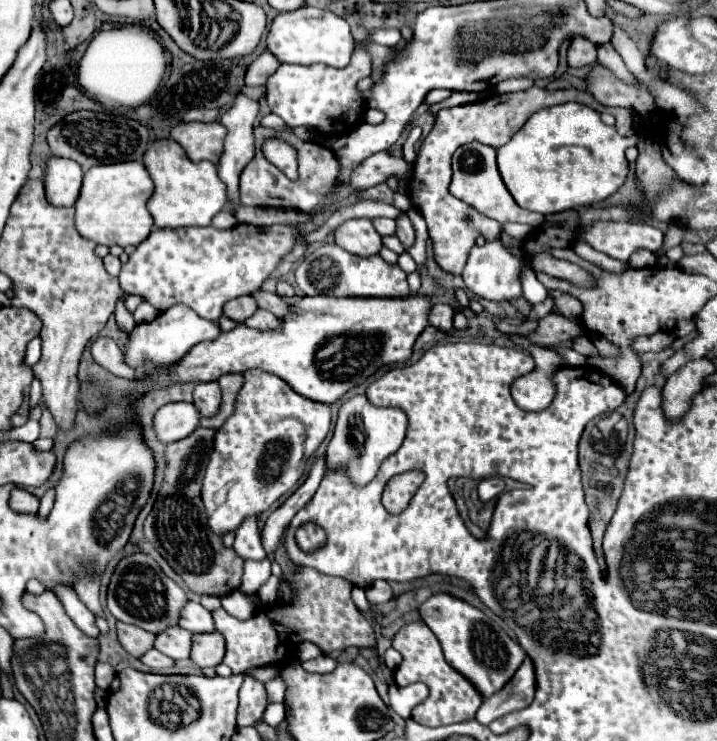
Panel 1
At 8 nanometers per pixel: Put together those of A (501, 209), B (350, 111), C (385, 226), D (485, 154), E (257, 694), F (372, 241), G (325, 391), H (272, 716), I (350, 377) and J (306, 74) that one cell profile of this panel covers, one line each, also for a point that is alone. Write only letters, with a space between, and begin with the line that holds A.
A D
B J
C
E
F
G I
H

